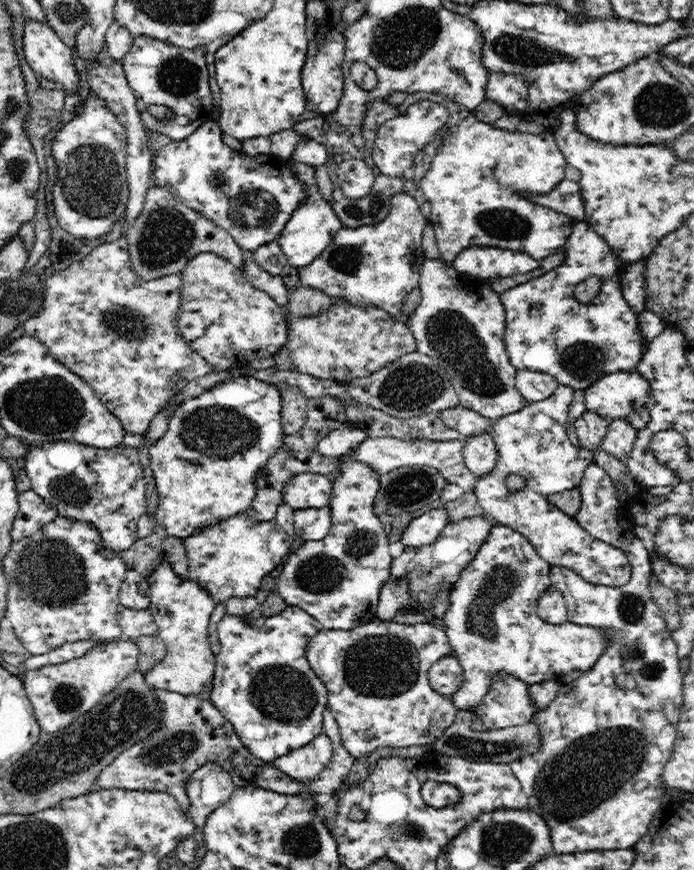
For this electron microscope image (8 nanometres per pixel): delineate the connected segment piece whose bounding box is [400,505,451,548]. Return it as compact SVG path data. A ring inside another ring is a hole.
M438 505L412 519L402 533L400 541L408 548L426 546L438 538L450 520L450 514Z

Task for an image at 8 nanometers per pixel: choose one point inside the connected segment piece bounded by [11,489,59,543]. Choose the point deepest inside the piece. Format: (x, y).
(33, 513)

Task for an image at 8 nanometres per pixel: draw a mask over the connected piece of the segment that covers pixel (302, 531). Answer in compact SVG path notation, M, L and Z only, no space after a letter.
M329 506L300 509L294 513L296 533L306 541L322 540L330 532L332 523Z

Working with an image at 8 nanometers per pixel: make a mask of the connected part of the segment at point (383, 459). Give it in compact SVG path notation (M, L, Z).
M368 437L360 444L358 450L352 452L355 460L361 460L366 464L374 465L380 474L394 470L402 466L416 466L424 465L431 466L438 470L438 472L450 484L461 486L465 491L472 490L476 486L477 476L468 470L464 463L464 441L428 441L428 439L396 439L392 437Z

